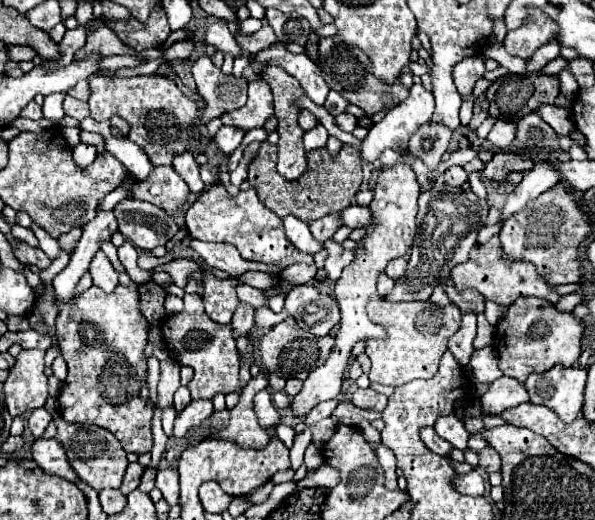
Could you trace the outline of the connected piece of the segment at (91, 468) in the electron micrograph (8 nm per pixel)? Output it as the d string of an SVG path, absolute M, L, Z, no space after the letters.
M60 416L54 418L58 432L56 438L62 442L70 466L74 468L74 472L80 476L80 480L84 480L88 486L92 486L94 490L102 490L102 488L118 488L122 482L122 476L126 472L128 460L126 460L126 450L122 448L122 444L114 438L114 434L110 434L104 428L98 426L86 426L86 424L68 424L64 422Z

